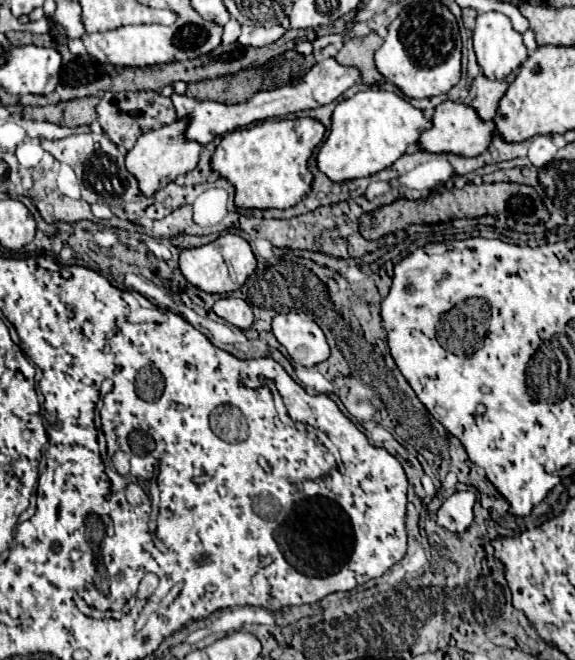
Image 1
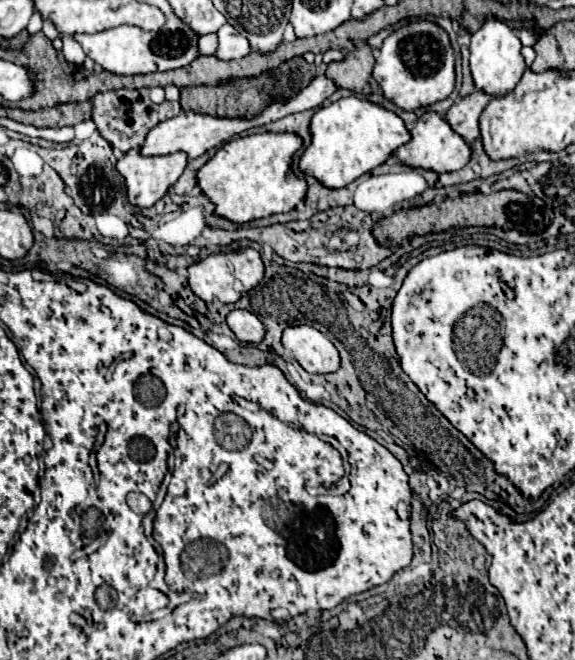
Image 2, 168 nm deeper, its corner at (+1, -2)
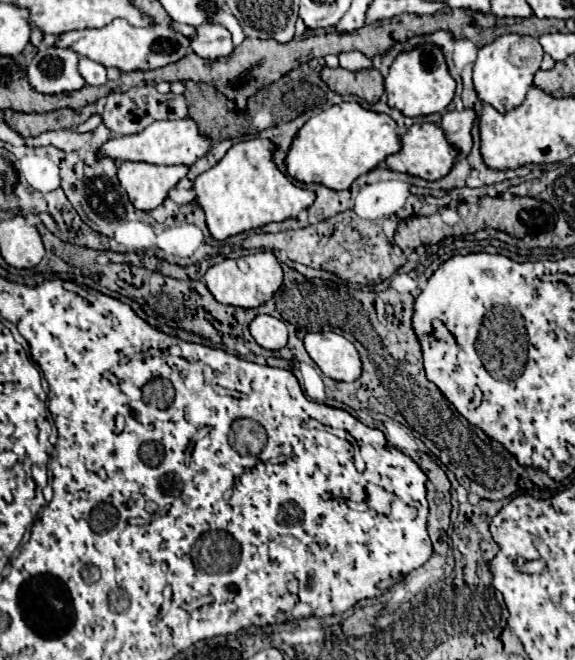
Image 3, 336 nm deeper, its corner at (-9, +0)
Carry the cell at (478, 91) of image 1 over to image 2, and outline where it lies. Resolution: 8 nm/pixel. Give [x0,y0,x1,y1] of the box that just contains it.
[444,90,492,144]

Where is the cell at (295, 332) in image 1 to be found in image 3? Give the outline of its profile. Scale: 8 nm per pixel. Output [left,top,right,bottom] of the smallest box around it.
[304,332,360,382]

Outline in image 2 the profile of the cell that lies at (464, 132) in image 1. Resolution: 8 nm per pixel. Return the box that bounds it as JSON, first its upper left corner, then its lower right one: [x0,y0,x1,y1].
[394,110,470,172]

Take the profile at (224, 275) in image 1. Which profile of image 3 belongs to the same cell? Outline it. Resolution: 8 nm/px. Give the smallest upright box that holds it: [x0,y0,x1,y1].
[204,250,282,308]

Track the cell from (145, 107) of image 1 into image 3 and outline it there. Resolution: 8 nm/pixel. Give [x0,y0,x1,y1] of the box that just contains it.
[102,86,188,136]

